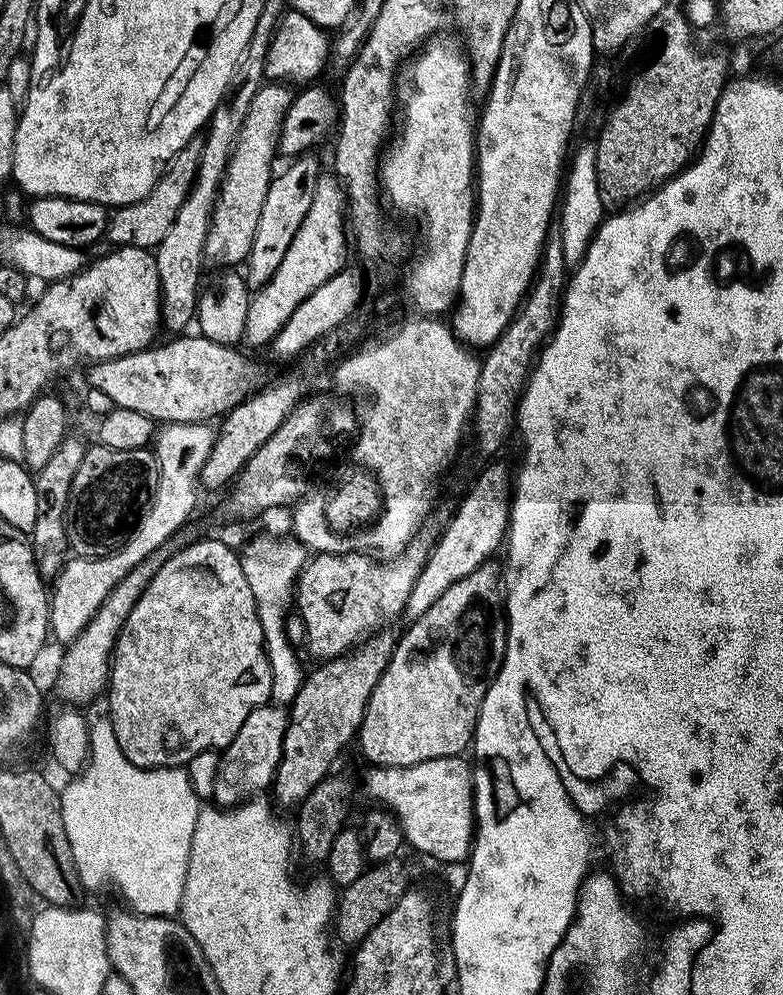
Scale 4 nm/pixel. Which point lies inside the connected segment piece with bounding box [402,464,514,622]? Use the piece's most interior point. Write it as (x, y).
(477, 530)

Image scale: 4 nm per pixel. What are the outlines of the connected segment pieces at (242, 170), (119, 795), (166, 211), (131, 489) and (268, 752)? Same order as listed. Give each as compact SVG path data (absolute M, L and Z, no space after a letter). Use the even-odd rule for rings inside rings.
M266 82L258 94L254 94L250 110L246 118L242 118L242 130L238 130L238 138L214 202L210 230L206 234L204 259L209 265L216 264L212 266L217 269L228 270L243 265L250 254L250 246L254 246L254 229L258 227L258 218L266 202L266 190L270 190L274 175L272 163L278 160L282 122L286 118L286 110L290 110L293 95L293 89L287 83Z
M92 720L89 730L89 754L87 764L79 775L73 775L69 784L60 792L60 809L62 810L62 822L66 826L66 838L70 841L73 851L75 868L78 870L79 880L87 891L100 890L112 884L124 898L125 904L133 913L141 916L171 916L177 915L181 906L182 890L185 889L186 870L189 868L190 843L193 834L190 830L184 832L168 832L168 804L176 800L176 775L175 771L166 768L139 768L134 766L122 754L122 746L118 746L118 738L114 738L112 721Z
M197 138L186 142L174 158L168 160L164 172L160 175L160 180L136 204L121 204L111 213L108 221L108 230L106 240L109 245L123 246L125 248L147 248L154 250L166 238L166 230L174 226L174 218L178 218L178 210L182 210L182 202L192 189L192 183L196 180L198 174L198 162L202 158L204 149L203 139Z
M99 442L88 446L82 464L78 467L73 482L70 483L69 500L66 502L64 522L69 549L80 558L99 558L115 552L148 511L156 493L159 477L158 458L151 447L114 450Z
M269 702L255 708L242 722L242 730L220 752L218 778L214 786L214 800L220 806L235 806L251 800L262 788L276 779L276 771L282 758L282 742L288 725L288 712L283 707Z

